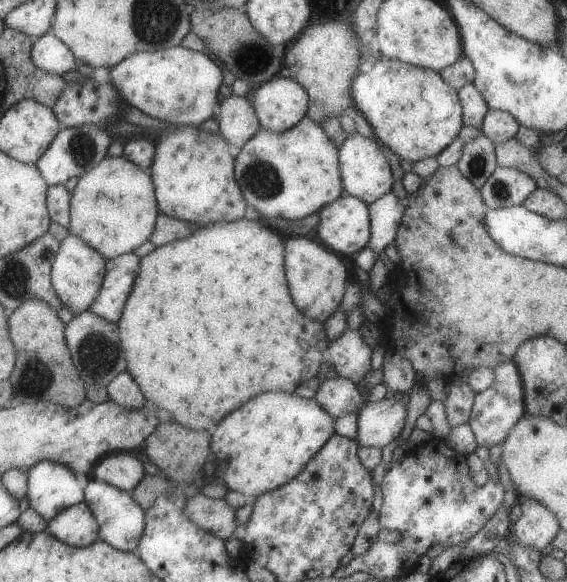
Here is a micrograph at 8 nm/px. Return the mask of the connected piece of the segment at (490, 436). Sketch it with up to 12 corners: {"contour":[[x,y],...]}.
{"contour":[[519,368],[494,369],[469,424],[482,447],[509,436],[526,413]]}

